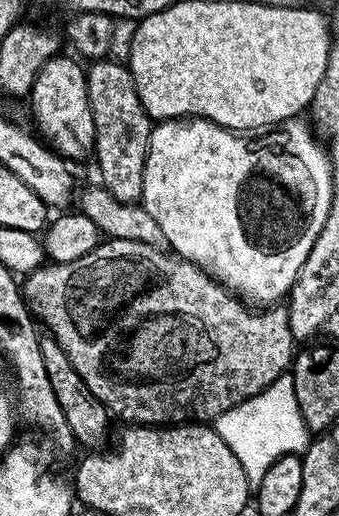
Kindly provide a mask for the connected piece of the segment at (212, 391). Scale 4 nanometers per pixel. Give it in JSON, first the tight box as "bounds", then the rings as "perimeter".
{"bounds":[20,239,296,425],"perimeter":[[[106,239],[88,253],[84,253],[84,257],[76,257],[76,261],[47,262],[21,280],[20,290],[31,315],[41,326],[43,323],[50,330],[47,332],[58,342],[68,361],[72,361],[72,369],[76,369],[76,373],[84,377],[84,385],[92,389],[94,396],[105,405],[111,416],[118,418],[119,415],[120,418],[126,419],[122,421],[130,425],[209,424],[226,410],[248,401],[253,395],[268,389],[278,377],[287,374],[291,370],[296,354],[296,340],[290,328],[290,312],[285,306],[251,309],[237,294],[231,293],[217,279],[206,274],[201,267],[189,263],[187,259],[169,250],[144,245],[140,241]]]}

